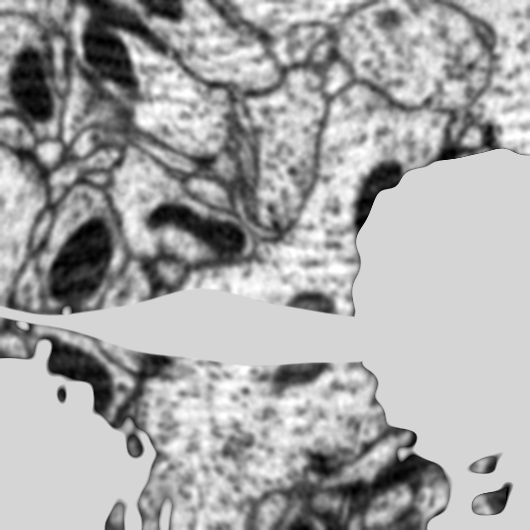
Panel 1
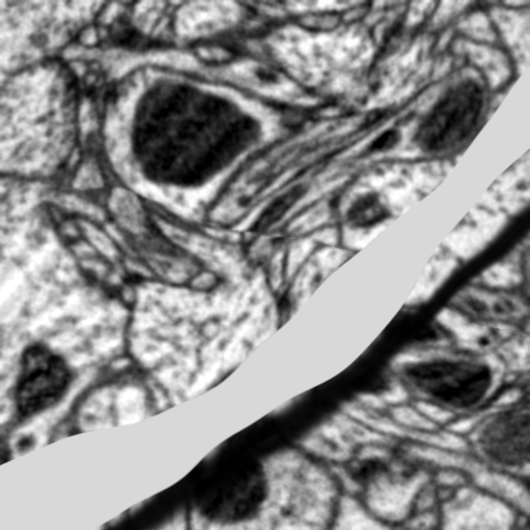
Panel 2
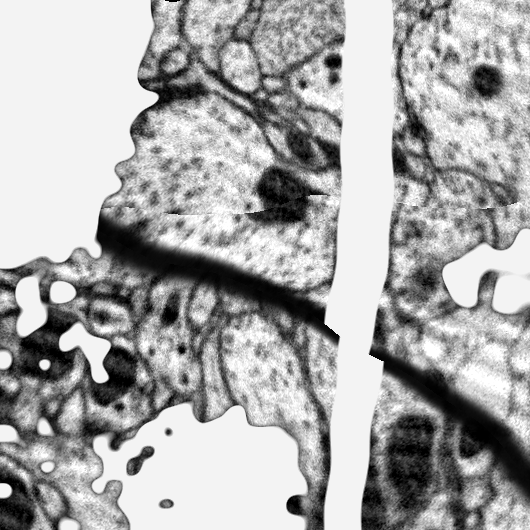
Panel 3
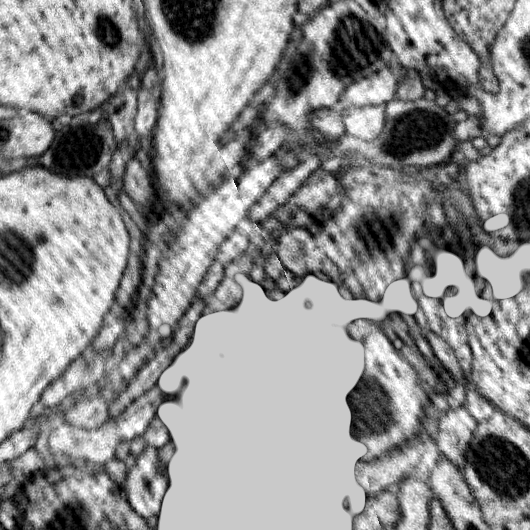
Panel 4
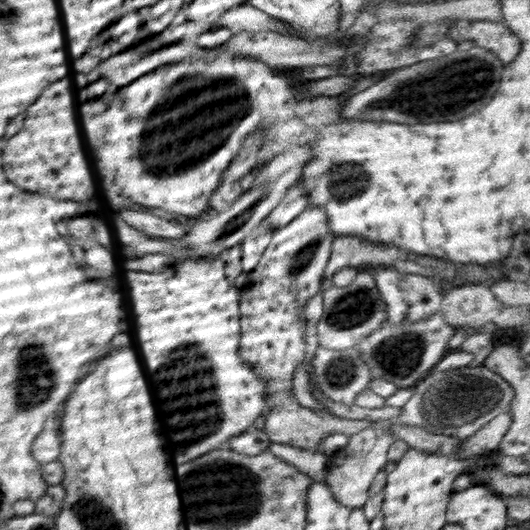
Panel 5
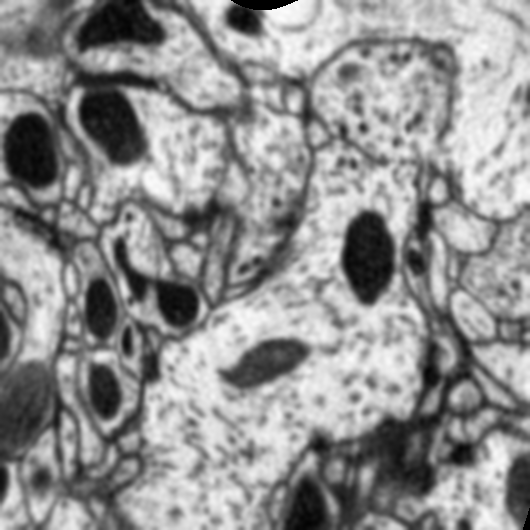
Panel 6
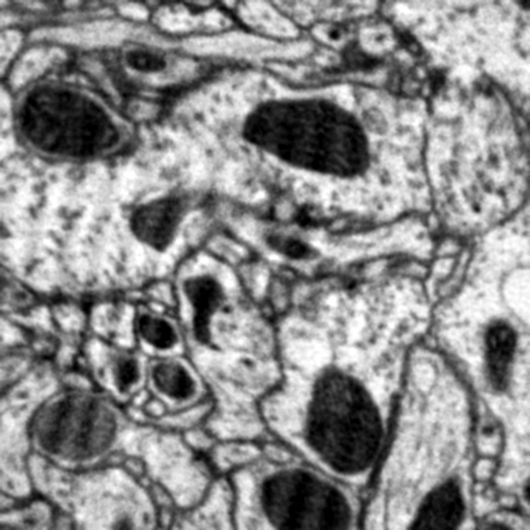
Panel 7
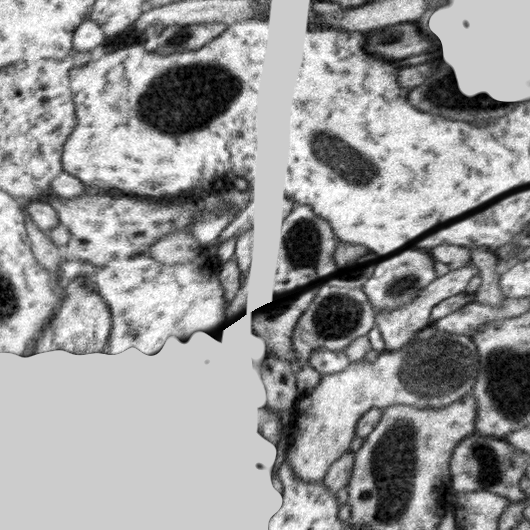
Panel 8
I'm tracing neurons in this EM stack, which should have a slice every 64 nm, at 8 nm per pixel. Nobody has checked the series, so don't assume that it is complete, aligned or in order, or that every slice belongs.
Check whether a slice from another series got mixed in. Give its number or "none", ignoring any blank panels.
4

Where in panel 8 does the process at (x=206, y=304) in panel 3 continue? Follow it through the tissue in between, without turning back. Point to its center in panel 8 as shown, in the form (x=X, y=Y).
(x=245, y=251)

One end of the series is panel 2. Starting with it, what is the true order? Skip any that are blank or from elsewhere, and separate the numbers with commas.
2, 5, 7, 8, 6, 1, 3

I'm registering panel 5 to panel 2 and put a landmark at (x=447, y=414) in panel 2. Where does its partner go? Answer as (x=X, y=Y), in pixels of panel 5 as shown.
(x=394, y=386)

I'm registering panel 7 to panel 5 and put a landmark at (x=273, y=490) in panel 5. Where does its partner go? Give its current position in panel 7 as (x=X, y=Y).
(x=257, y=491)

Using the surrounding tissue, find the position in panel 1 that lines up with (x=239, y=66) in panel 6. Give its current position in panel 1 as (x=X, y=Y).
(x=262, y=36)

